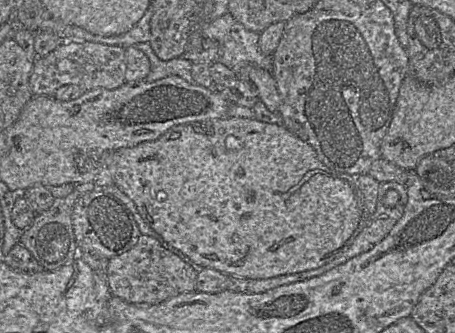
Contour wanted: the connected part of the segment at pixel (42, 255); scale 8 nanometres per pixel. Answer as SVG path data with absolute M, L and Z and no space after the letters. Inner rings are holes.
M94 183L76 185L73 191L64 198L54 198L52 206L37 214L30 227L24 230L19 243L27 248L44 270L56 270L78 256L77 243L72 226L72 212L77 199L95 189Z

